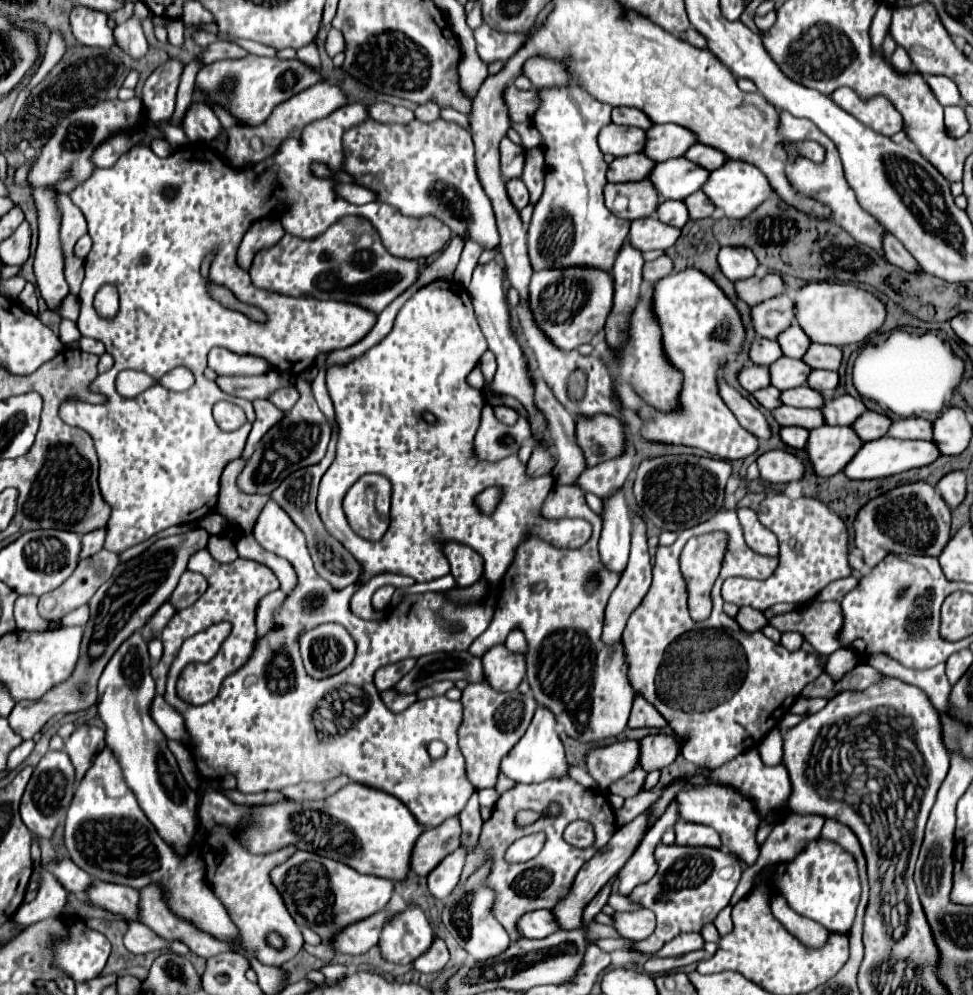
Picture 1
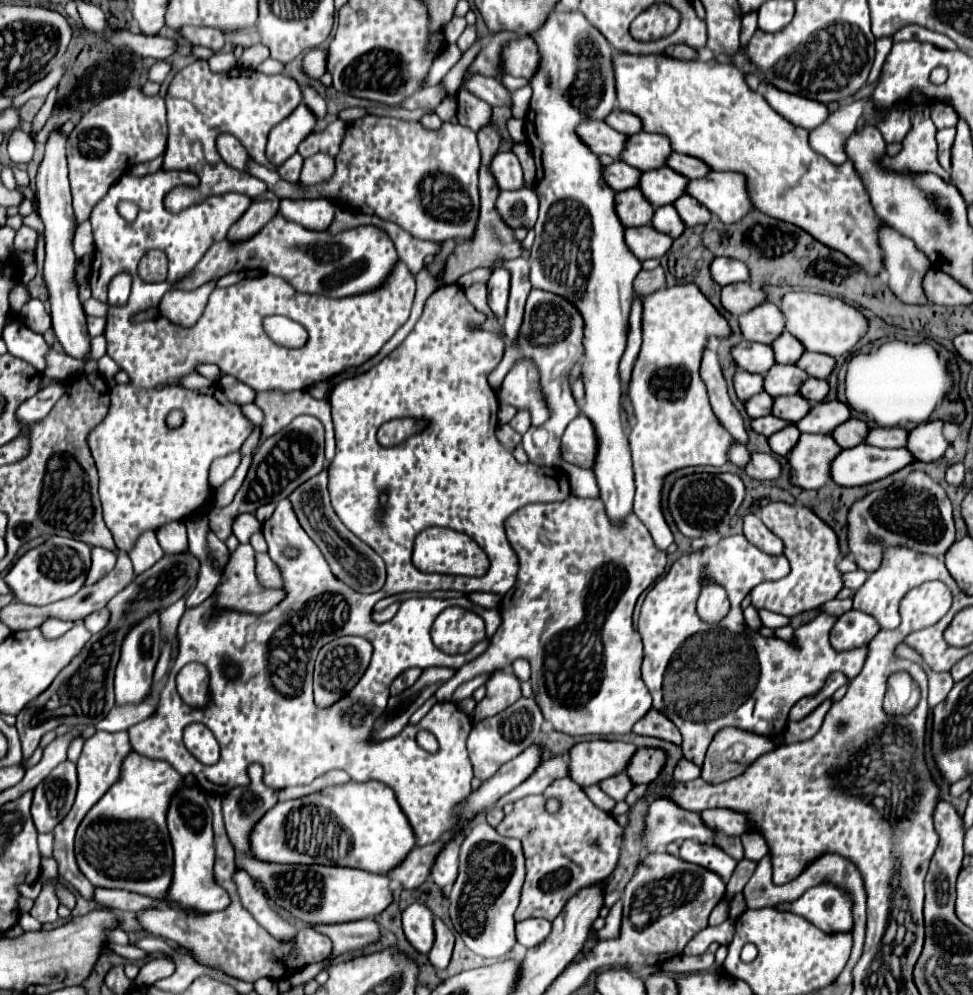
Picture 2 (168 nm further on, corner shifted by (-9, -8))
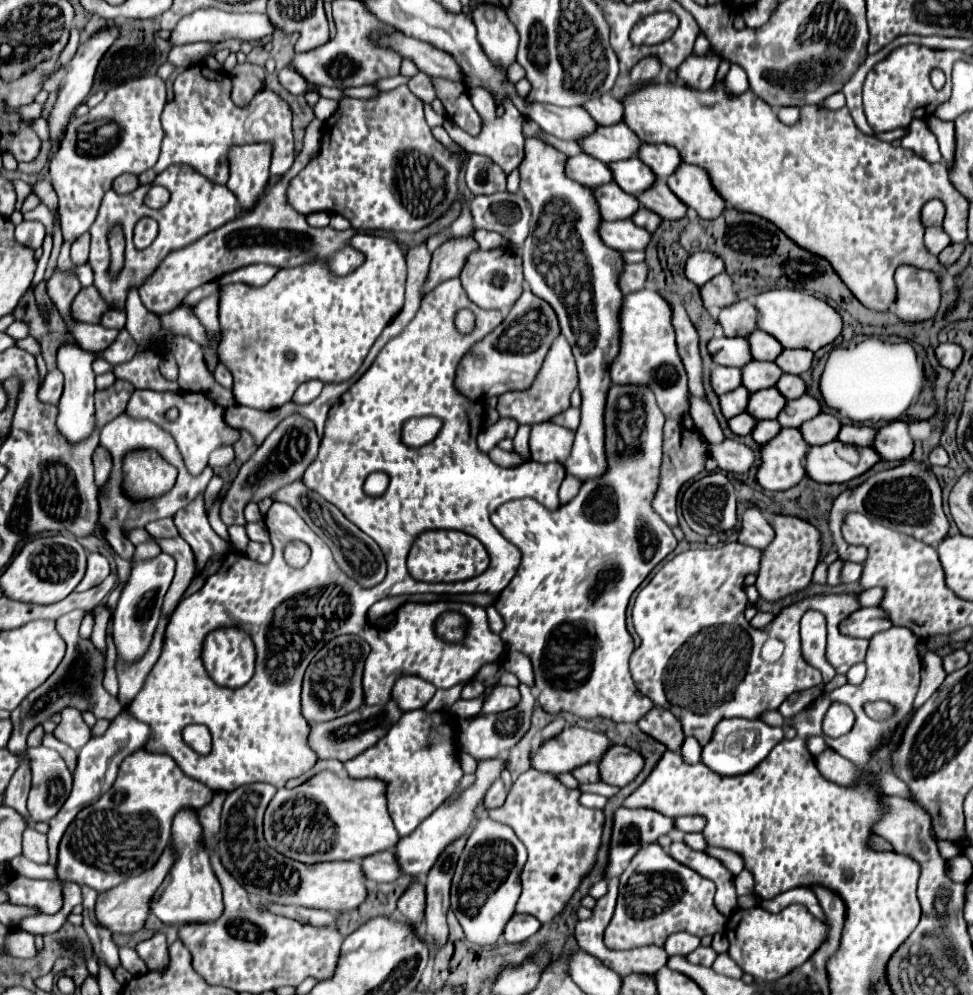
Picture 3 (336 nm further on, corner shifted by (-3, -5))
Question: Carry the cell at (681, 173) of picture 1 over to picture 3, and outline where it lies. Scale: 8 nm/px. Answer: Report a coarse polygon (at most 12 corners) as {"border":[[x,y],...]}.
{"border":[[638,158],[608,164],[616,184],[636,196],[656,176]]}

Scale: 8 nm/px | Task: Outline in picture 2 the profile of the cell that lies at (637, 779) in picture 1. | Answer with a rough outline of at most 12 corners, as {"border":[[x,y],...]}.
{"border":[[626,773],[602,781],[600,789],[614,801],[624,801],[634,789]]}

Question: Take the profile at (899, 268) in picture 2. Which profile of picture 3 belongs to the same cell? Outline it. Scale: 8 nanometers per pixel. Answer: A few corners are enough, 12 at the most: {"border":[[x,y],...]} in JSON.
{"border":[[896,270],[894,314],[906,324],[932,320],[940,282],[930,270]]}

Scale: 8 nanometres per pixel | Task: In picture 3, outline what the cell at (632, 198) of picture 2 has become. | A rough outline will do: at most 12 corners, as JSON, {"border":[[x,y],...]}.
{"border":[[618,184],[592,188],[602,220],[626,220],[638,200]]}

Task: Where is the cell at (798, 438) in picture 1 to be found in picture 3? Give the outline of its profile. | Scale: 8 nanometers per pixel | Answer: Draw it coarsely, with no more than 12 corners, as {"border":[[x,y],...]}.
{"border":[[760,420],[752,430],[758,444],[766,444],[780,432],[776,420]]}

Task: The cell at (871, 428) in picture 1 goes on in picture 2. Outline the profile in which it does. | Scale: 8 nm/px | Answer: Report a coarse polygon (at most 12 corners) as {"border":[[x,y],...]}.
{"border":[[848,419],[832,437],[844,449],[866,441],[866,421]]}

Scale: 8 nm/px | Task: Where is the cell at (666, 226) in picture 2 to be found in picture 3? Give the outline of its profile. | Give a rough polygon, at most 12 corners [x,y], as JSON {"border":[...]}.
{"border":[[646,208],[632,214],[632,222],[648,232],[660,224],[660,216]]}

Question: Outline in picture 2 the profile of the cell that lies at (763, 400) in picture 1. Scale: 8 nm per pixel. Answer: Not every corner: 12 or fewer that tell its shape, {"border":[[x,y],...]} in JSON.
{"border":[[758,393],[746,401],[752,419],[770,415],[774,397]]}

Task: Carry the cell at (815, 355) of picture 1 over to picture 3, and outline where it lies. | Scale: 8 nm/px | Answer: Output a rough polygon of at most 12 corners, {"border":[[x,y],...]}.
{"border":[[782,350],[774,362],[786,374],[802,374],[814,354]]}

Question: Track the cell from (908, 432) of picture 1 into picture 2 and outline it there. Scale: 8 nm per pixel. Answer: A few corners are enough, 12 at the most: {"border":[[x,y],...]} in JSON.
{"border":[[874,427],[866,443],[886,449],[906,447],[908,429]]}

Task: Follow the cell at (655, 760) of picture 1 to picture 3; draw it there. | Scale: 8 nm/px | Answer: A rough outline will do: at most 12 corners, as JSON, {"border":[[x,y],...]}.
{"border":[[610,746],[598,762],[600,780],[618,788],[642,770],[642,756]]}

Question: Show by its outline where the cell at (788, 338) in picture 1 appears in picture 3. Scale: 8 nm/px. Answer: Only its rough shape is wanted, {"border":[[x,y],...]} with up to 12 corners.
{"border":[[762,330],[748,336],[754,360],[776,360],[782,346]]}

